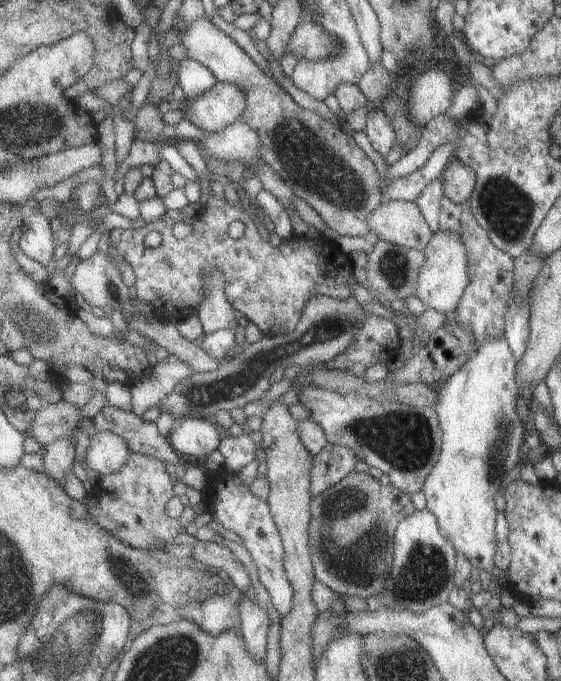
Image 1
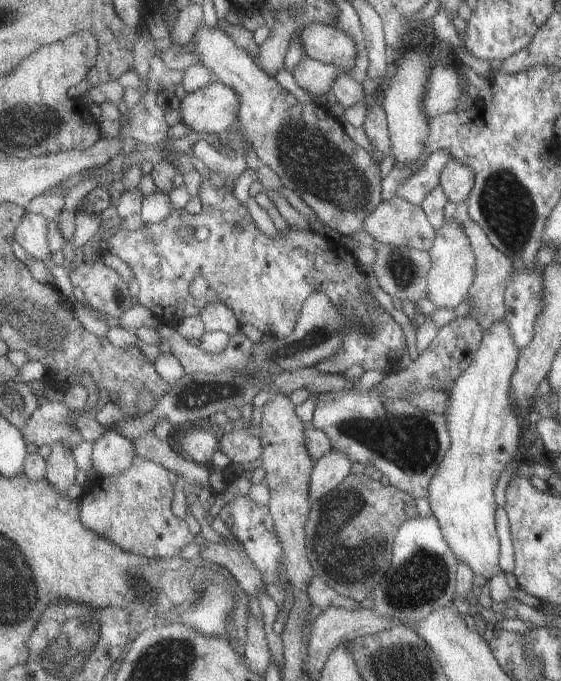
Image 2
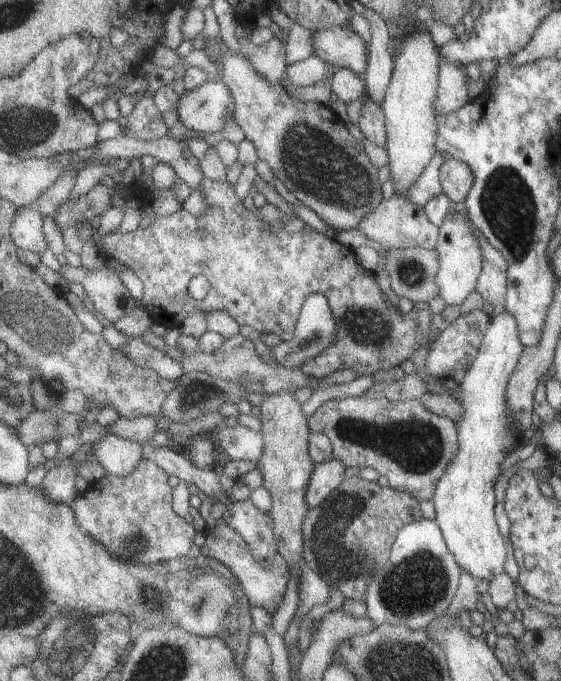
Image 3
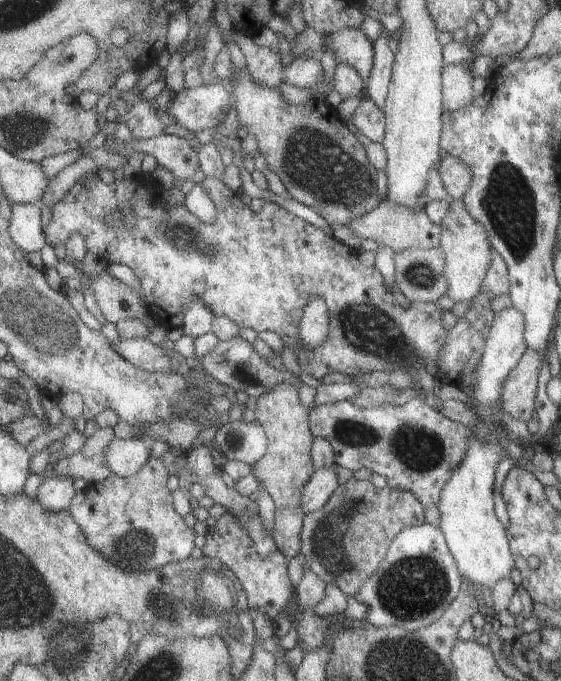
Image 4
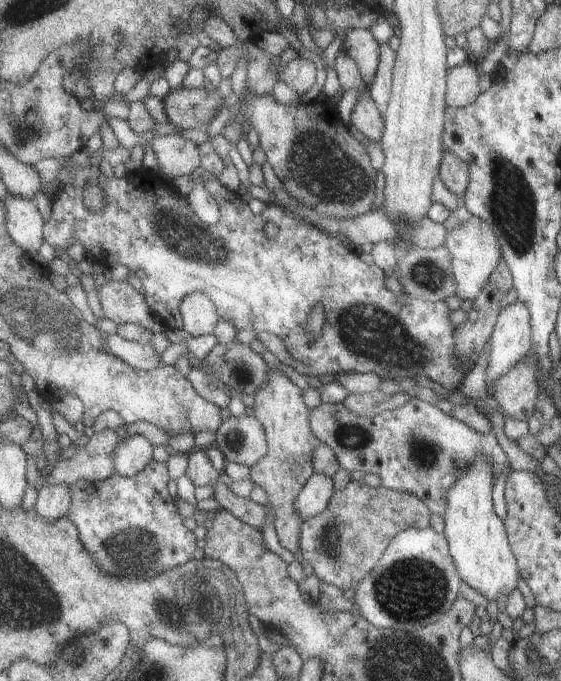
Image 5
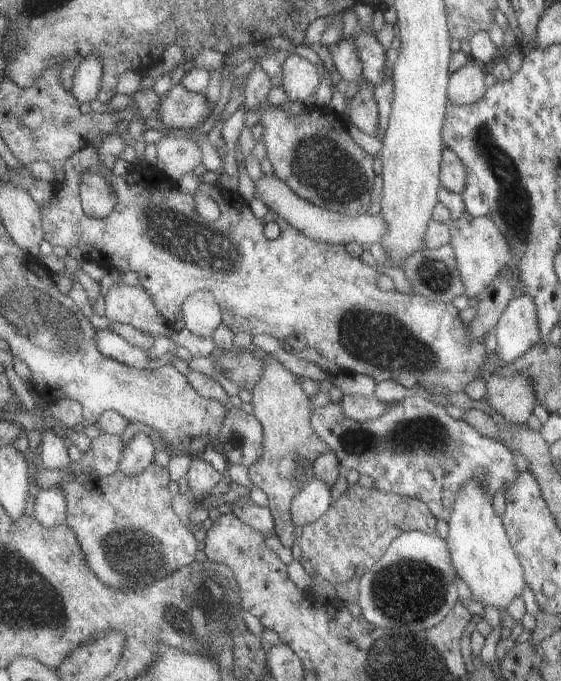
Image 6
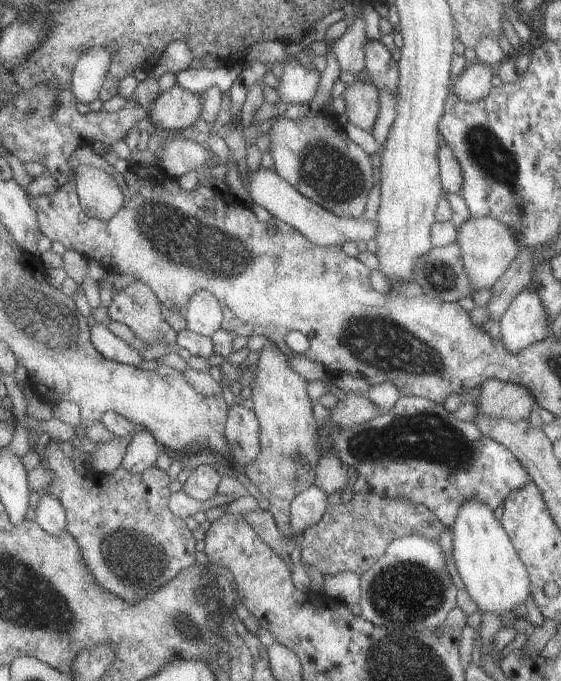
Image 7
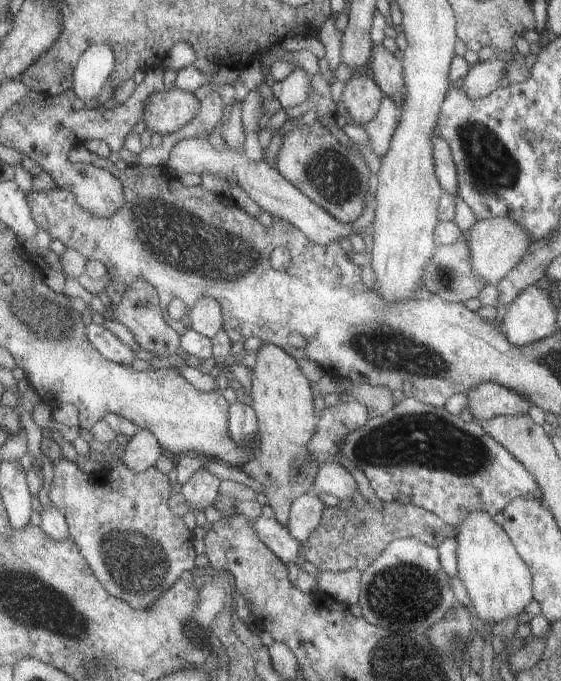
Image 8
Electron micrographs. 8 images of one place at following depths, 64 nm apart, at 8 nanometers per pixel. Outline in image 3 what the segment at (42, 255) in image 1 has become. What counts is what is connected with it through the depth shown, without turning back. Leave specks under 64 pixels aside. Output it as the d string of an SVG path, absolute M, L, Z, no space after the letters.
M31 207L20 208L11 230L15 245L41 256L48 250L44 225L45 217L39 210L33 210Z

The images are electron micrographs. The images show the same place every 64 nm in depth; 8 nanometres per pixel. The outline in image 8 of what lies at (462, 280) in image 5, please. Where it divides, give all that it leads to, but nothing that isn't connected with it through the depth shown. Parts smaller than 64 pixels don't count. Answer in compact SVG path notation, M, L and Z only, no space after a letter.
M501 217L476 219L475 223L471 224L471 228L467 228L465 238L462 239L467 244L471 272L479 280L483 280L486 285L491 286L494 286L507 272L510 272L515 264L519 264L521 256L532 244L527 232L523 232L523 228L515 226L515 222L511 222L511 220Z

